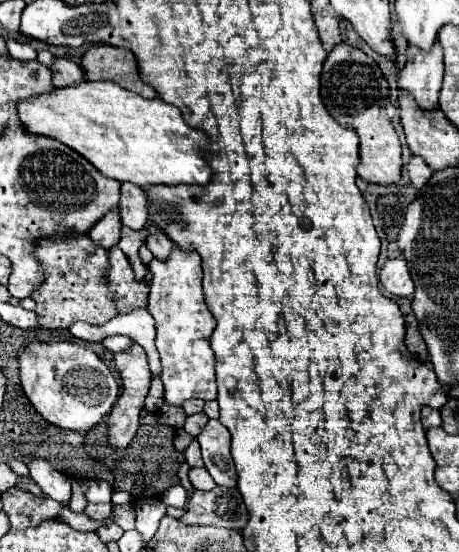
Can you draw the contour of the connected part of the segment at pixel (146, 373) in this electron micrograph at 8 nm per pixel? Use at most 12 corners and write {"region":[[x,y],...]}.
{"region":[[144,349],[116,353],[124,391],[108,415],[108,441],[128,447],[150,389]]}

